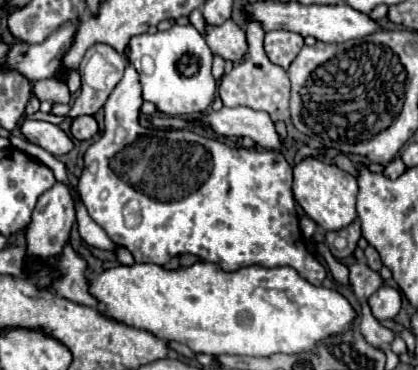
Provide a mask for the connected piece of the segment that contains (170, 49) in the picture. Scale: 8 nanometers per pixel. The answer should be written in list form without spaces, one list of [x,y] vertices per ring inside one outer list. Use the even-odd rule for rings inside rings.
[[[173,25],[163,33],[161,31],[153,35],[143,33],[143,35],[135,35],[129,41],[127,63],[139,73],[143,99],[153,103],[159,113],[171,117],[203,113],[213,103],[215,79],[211,75],[211,61],[213,61],[213,53],[209,51],[209,45],[193,25],[187,27]],[[143,57],[151,59],[153,63],[151,73],[143,73],[143,65],[141,65]]]

